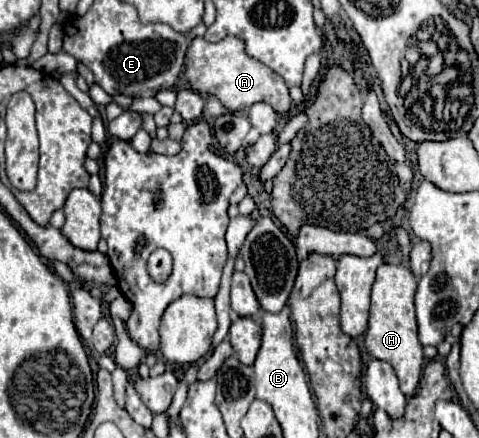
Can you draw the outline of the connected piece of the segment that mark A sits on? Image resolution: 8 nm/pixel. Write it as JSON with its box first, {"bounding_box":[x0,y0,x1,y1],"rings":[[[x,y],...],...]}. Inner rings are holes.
{"bounding_box":[185,35,291,115],"rings":[[[233,35],[225,37],[219,43],[209,43],[203,37],[195,37],[187,49],[185,77],[191,83],[193,91],[215,95],[231,111],[245,111],[257,101],[269,103],[279,115],[285,115],[291,109],[289,89],[283,79],[275,75],[275,71],[271,71],[267,65],[251,59],[243,51],[243,41],[235,39]]]}

